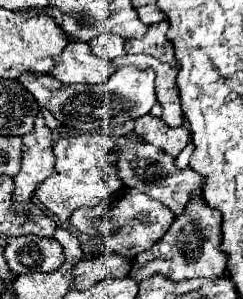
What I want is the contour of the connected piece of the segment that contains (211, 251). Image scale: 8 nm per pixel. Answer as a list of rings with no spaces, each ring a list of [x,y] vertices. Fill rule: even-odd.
[[[192,196],[182,212],[182,230],[180,230],[180,216],[172,222],[166,236],[156,242],[148,252],[138,254],[132,260],[130,276],[136,282],[142,282],[154,274],[168,276],[172,282],[180,282],[186,278],[214,278],[220,276],[226,268],[226,254],[220,252],[220,232],[222,214],[216,208],[210,208],[200,196]]]

